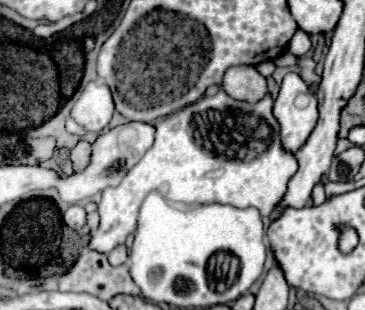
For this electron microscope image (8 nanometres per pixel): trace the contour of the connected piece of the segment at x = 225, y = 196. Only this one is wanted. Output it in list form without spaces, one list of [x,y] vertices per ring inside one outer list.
[[[224,90],[216,96],[206,96],[162,120],[154,122],[156,140],[154,146],[142,156],[142,160],[124,176],[124,180],[102,192],[102,200],[98,204],[100,226],[92,232],[88,248],[100,254],[112,252],[118,244],[124,244],[128,234],[136,230],[138,208],[148,192],[154,188],[178,188],[178,200],[186,204],[206,204],[220,202],[236,208],[258,208],[262,216],[270,216],[276,206],[282,202],[290,178],[298,170],[298,160],[292,152],[282,148],[280,142],[280,126],[272,114],[272,98],[264,96],[258,104],[238,102],[230,98]]]

